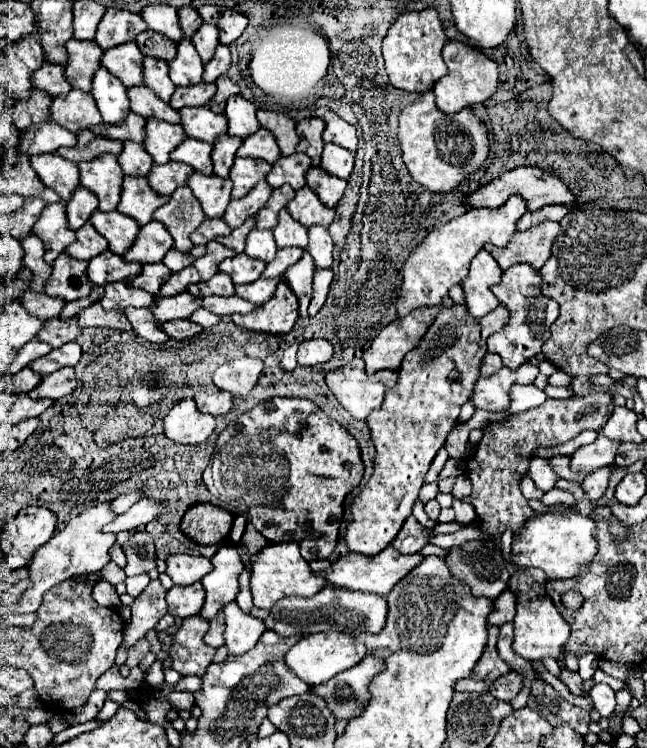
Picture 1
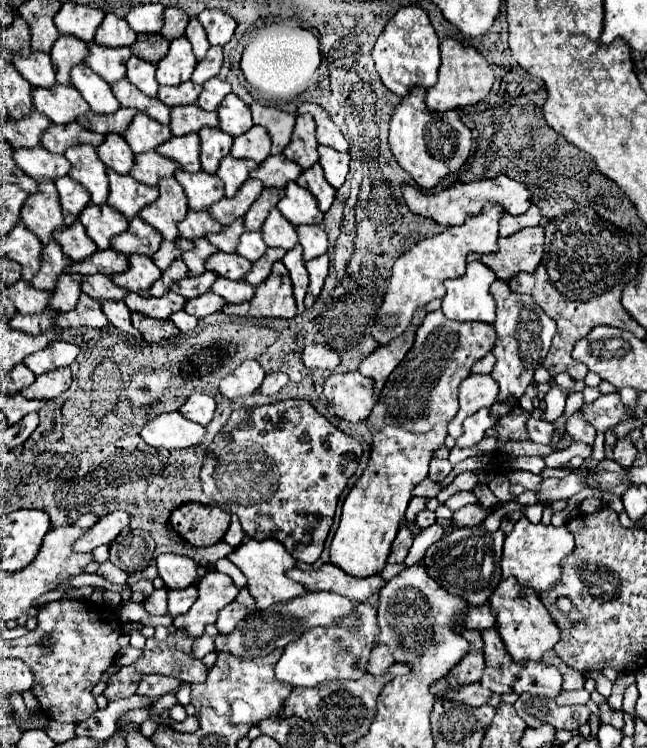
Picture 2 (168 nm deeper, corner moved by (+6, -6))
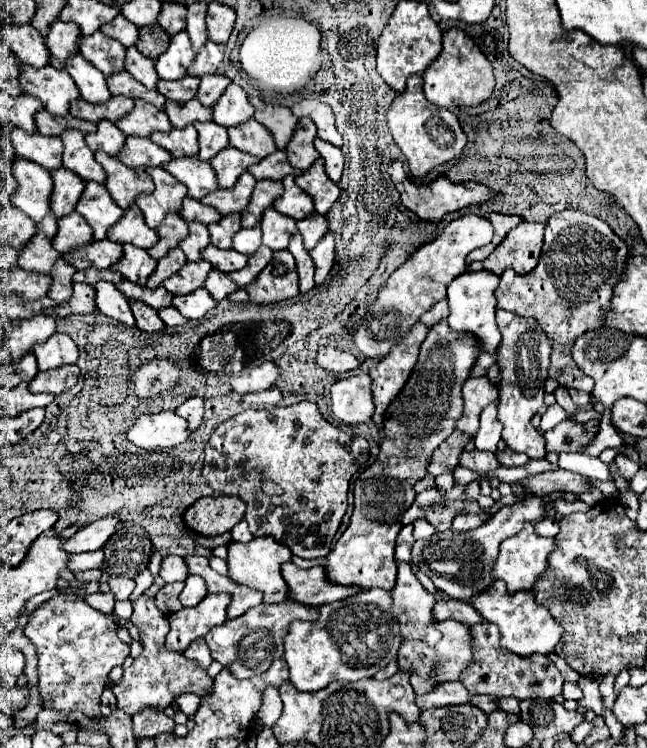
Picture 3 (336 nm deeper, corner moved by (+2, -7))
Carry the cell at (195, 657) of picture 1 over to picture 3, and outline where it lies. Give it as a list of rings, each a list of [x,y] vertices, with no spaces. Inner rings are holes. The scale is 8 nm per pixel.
[[[140,595],[138,599],[134,599],[134,615],[130,619],[140,629],[140,639],[144,649],[140,657],[134,659],[134,663],[128,669],[124,669],[124,677],[112,689],[118,699],[118,709],[128,713],[130,717],[144,711],[146,707],[164,711],[168,703],[172,703],[176,697],[184,693],[204,695],[204,691],[210,691],[212,679],[198,663],[186,659],[182,653],[172,653],[164,647],[164,639],[170,631],[170,623],[168,617],[156,607],[154,597]]]

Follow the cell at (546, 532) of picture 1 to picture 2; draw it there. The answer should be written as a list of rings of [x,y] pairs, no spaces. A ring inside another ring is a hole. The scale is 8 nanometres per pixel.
[[[520,518],[514,524],[514,530],[506,536],[504,554],[502,554],[502,576],[516,576],[520,584],[534,588],[536,592],[552,590],[556,582],[560,582],[560,562],[568,558],[574,550],[574,536],[566,526],[546,526],[546,524],[532,524],[528,518]]]

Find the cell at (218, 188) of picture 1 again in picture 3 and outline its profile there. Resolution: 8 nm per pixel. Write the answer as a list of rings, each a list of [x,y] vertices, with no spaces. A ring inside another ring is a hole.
[[[198,157],[172,159],[164,163],[164,169],[186,185],[188,195],[192,199],[202,199],[206,193],[218,189],[218,179],[214,169],[208,163],[200,161]]]

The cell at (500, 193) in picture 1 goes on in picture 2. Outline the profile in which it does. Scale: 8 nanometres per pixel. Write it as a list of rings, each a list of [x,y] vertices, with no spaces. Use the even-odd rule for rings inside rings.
[[[500,174],[496,178],[484,178],[484,180],[478,180],[478,182],[470,182],[470,184],[456,182],[452,188],[448,188],[440,194],[424,194],[424,192],[416,190],[414,186],[404,186],[404,198],[406,198],[408,208],[414,214],[428,216],[428,218],[432,218],[432,220],[436,220],[444,226],[460,226],[468,216],[482,212],[482,208],[486,204],[502,204],[506,208],[506,212],[516,214],[516,216],[524,214],[532,206],[532,196],[530,196],[528,186],[508,178],[504,174]]]

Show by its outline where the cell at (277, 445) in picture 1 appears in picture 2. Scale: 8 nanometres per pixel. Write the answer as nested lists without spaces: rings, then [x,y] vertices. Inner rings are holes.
[[[282,400],[236,410],[216,434],[200,472],[202,490],[224,512],[238,516],[246,536],[278,540],[306,564],[314,564],[330,532],[338,498],[354,476],[362,446],[334,428],[306,400]]]

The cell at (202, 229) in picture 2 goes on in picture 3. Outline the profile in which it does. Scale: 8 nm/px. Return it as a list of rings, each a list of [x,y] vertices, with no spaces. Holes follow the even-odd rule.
[[[186,197],[184,203],[182,203],[182,209],[180,209],[180,215],[186,219],[186,221],[200,221],[204,225],[210,225],[210,223],[218,223],[220,221],[220,213],[214,209],[214,207],[208,207],[192,197]]]

